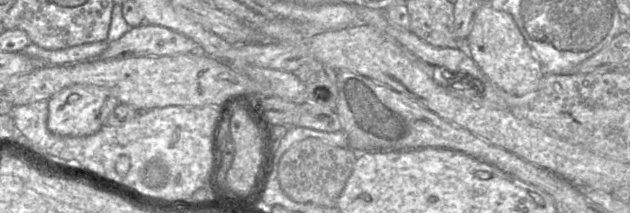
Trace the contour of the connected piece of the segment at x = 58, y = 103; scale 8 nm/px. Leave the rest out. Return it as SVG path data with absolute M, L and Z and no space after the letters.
M77 84L53 95L47 100L47 127L61 136L83 137L99 131L109 114L120 104L119 101L104 87Z

